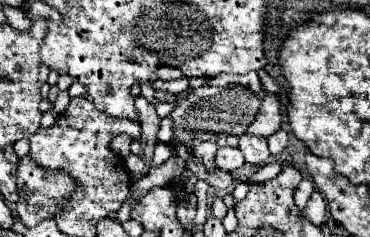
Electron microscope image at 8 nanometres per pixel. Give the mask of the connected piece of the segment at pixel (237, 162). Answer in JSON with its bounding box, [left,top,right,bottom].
[215,145,245,171]

